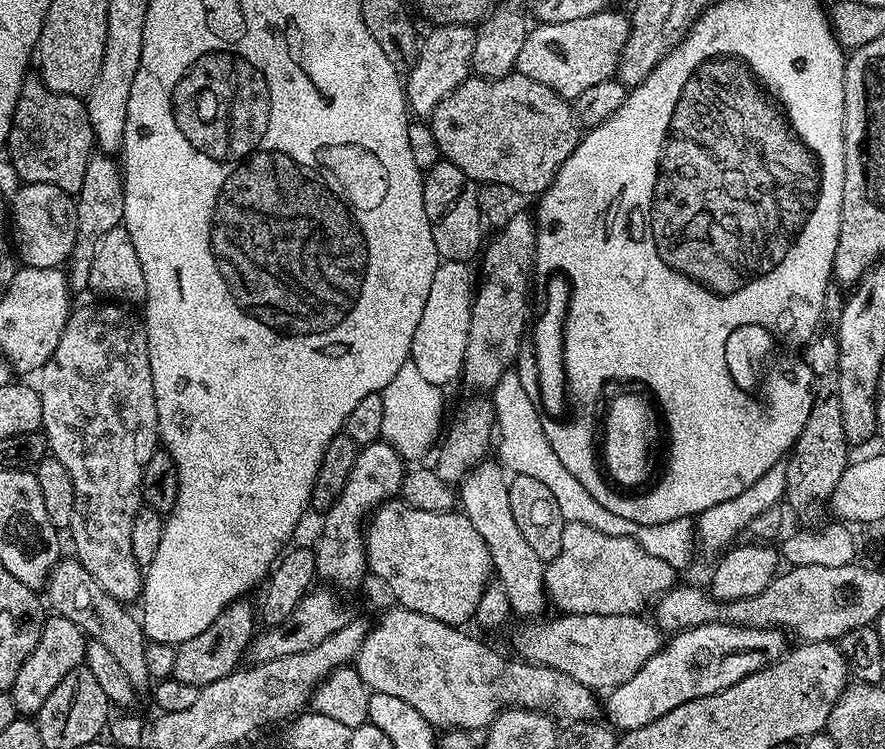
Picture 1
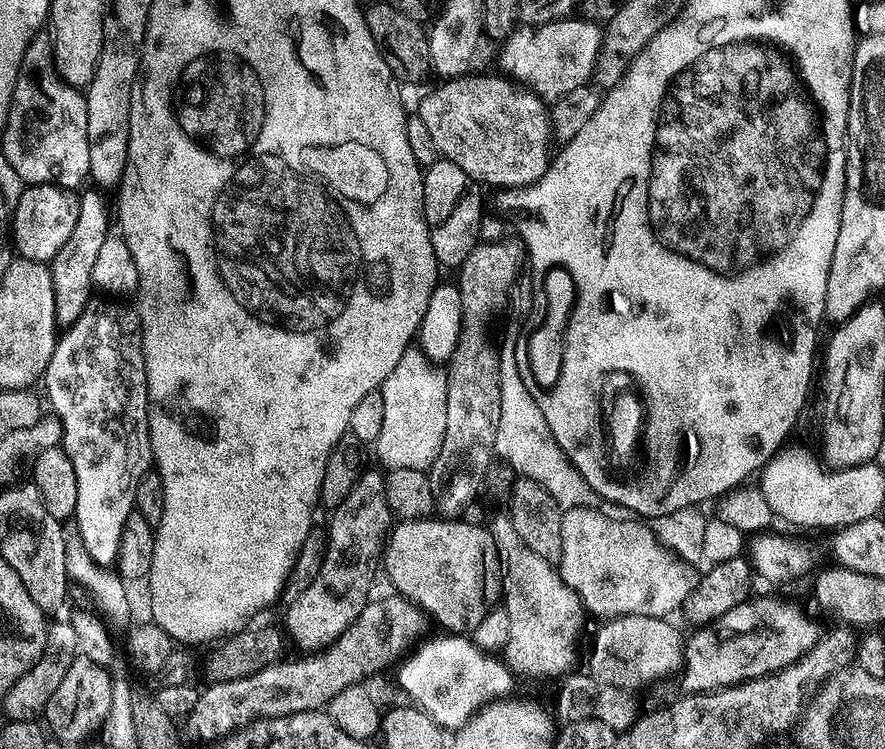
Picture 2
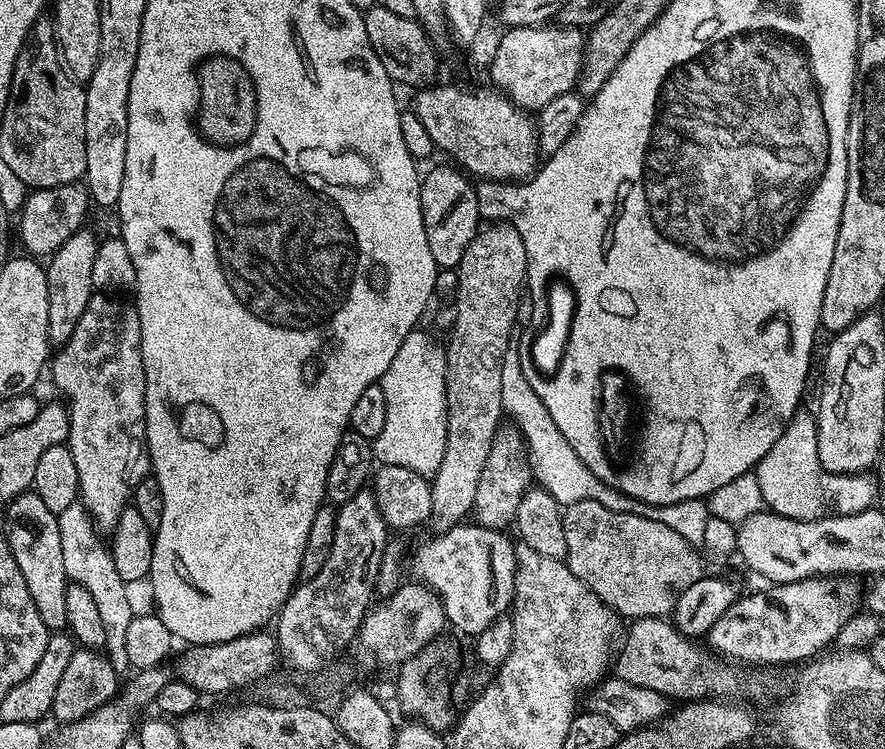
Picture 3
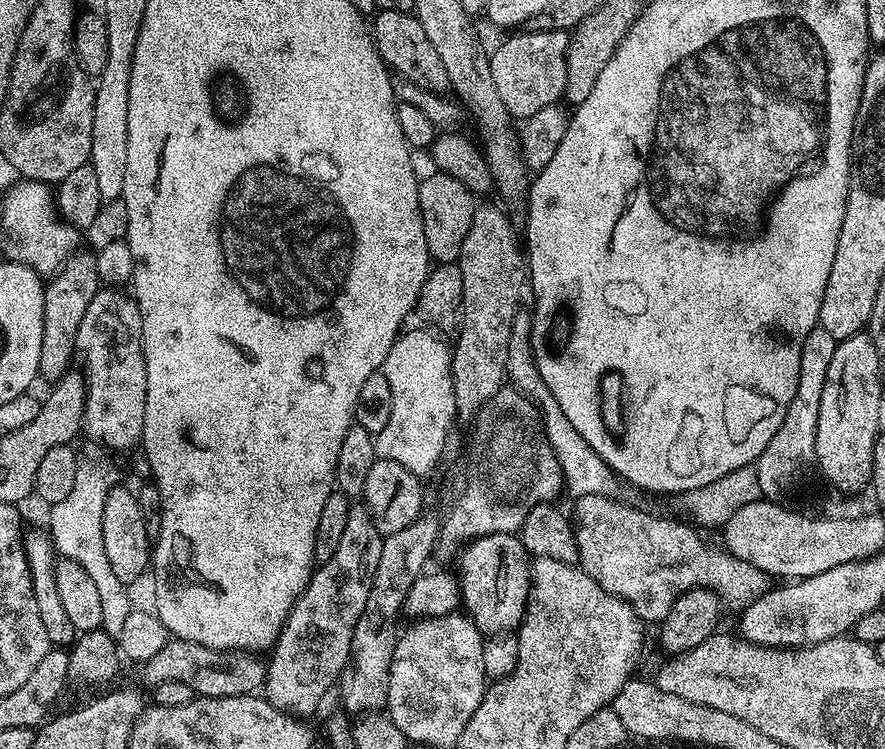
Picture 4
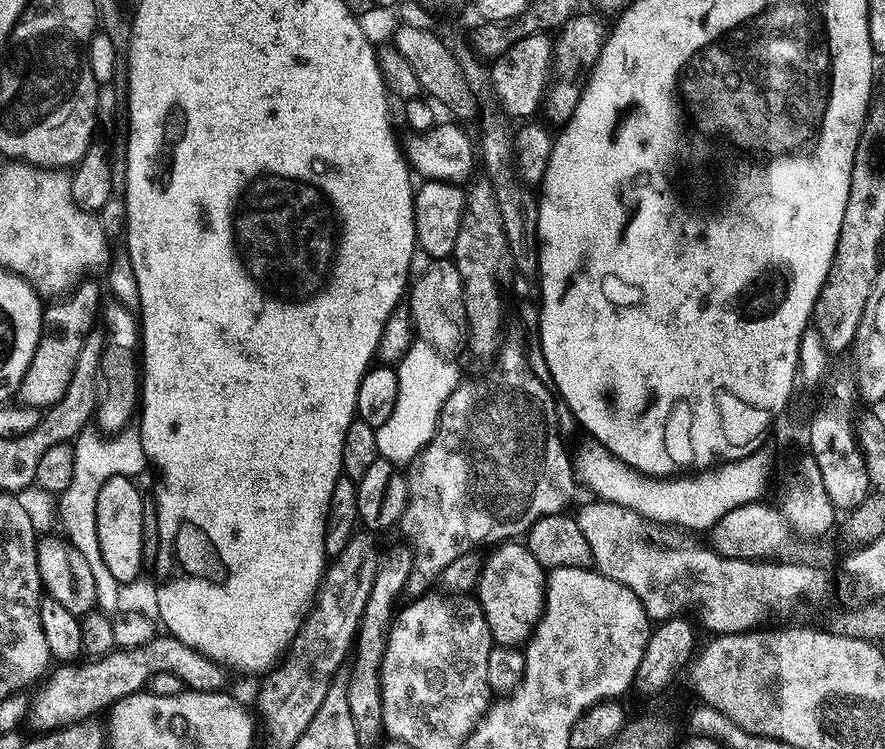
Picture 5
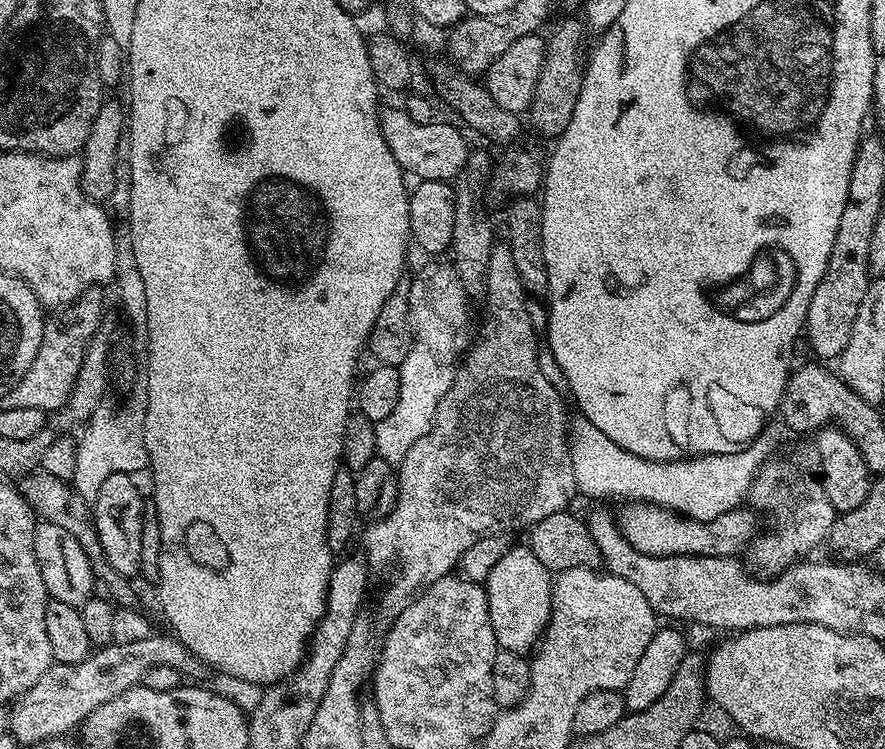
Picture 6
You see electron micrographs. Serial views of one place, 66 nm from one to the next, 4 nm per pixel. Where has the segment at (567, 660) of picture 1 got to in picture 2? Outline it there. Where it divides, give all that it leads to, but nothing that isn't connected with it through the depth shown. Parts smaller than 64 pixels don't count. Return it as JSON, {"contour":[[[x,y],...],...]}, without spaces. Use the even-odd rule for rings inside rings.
{"contour":[[[613,616],[605,619],[592,640],[587,671],[600,684],[633,690],[660,679],[674,668],[679,669],[684,657],[685,637],[680,637],[673,621],[659,616]]]}

